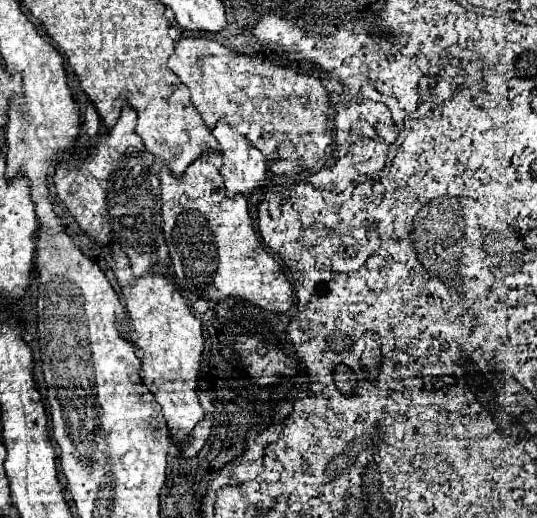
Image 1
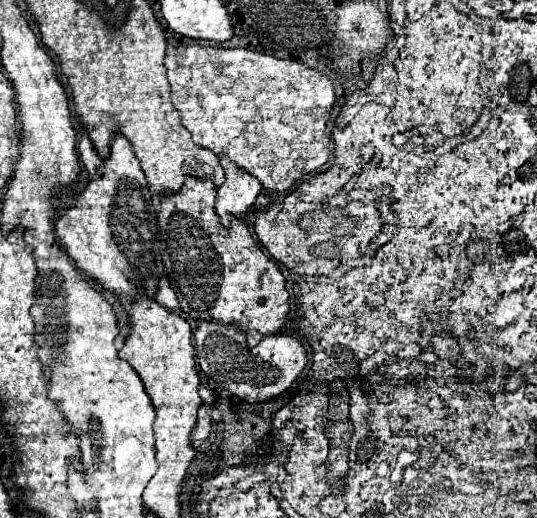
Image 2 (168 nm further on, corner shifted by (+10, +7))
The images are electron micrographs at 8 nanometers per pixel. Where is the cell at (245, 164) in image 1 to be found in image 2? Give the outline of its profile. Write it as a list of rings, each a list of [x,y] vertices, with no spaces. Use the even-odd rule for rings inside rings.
[[[221,155],[219,159],[221,167],[225,169],[225,183],[217,191],[217,215],[221,217],[223,227],[229,229],[231,217],[243,219],[255,205],[261,193],[261,185],[245,169],[233,165],[229,157]]]

